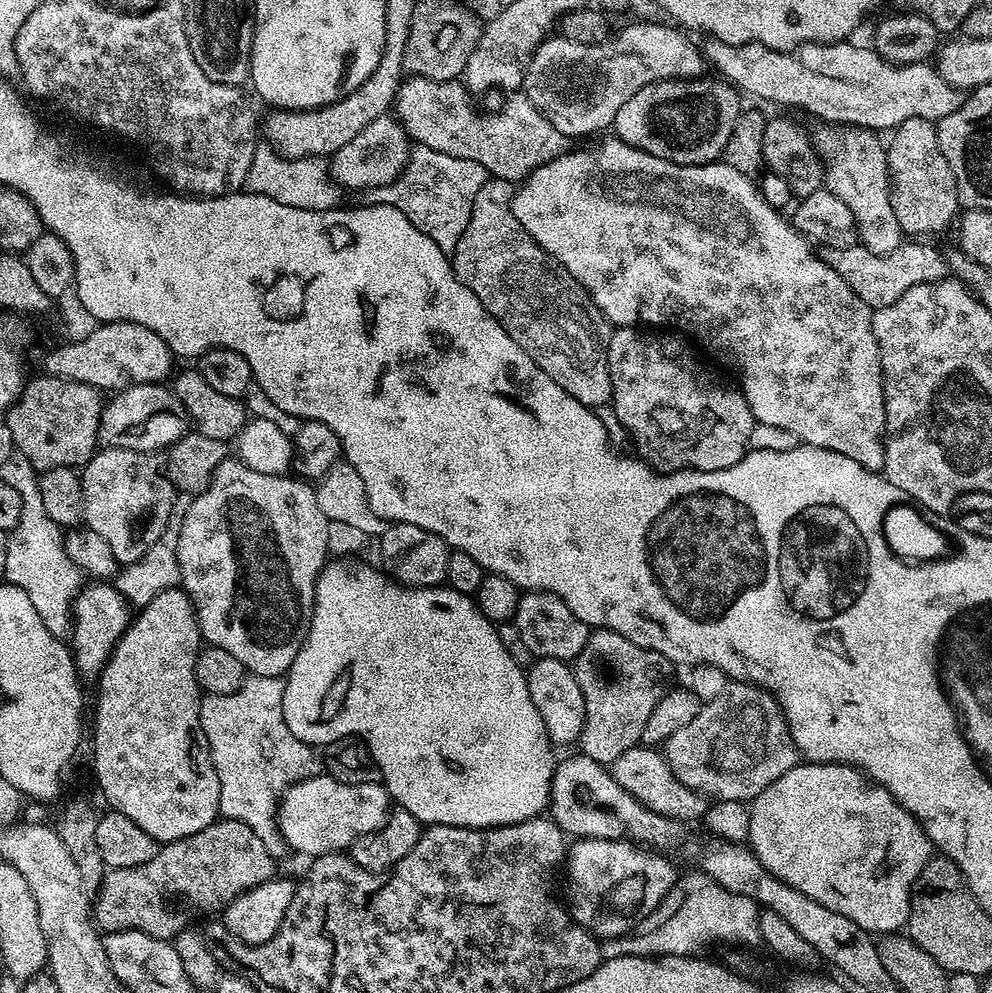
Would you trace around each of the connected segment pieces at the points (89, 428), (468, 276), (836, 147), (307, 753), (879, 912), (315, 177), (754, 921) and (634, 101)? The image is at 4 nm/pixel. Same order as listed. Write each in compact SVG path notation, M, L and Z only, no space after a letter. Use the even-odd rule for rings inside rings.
M40 374L37 380L29 379L25 383L20 397L8 409L8 429L10 430L13 449L26 454L26 458L30 458L30 462L36 468L37 473L55 468L79 469L87 464L98 451L100 419L104 413L105 403L106 400L101 389L89 384L63 380L47 374Z
M490 178L478 190L478 198L474 198L474 210L470 214L470 222L466 222L466 230L462 230L462 238L458 238L458 246L450 254L452 268L463 284L486 306L486 310L530 354L530 358L566 390L578 402L595 409L599 404L607 404L612 399L612 379L608 365L608 343L614 331L613 325L600 313L592 296L574 277L552 259L526 234L526 230L514 218L512 198L514 188L507 180Z
M832 124L815 133L814 143L824 161L823 187L850 207L859 241L864 248L872 254L888 256L903 243L904 233L889 202L886 148L872 132L875 131L864 126Z
M249 675L244 681L244 685L238 690L234 690L234 694L226 694L225 696L205 695L200 702L200 725L206 734L206 742L210 750L210 758L214 762L214 770L218 770L218 782L220 783L220 816L225 820L237 820L246 826L250 826L250 830L254 830L254 834L258 834L258 838L262 838L262 842L266 846L266 850L273 854L279 854L285 851L286 845L283 836L280 835L278 827L278 809L280 807L280 797L283 796L286 789L291 784L297 784L300 780L308 780L310 777L317 775L318 772L318 756L314 753L313 745L302 742L298 738L294 738L294 734L290 734L290 730L284 721L284 711L282 710L282 698L284 697L284 680L279 676L254 676Z
M797 762L790 770L786 770L786 774L782 774L782 778L778 778L770 786L766 786L766 790L762 790L762 794L758 794L755 800L751 801L747 843L762 862L764 869L770 874L774 874L774 878L786 882L786 886L794 886L794 890L806 894L806 898L814 898L814 902L822 902L822 906L826 906L826 910L834 910L835 913L850 918L858 926L862 926L862 930L873 934L896 934L907 925L912 887L918 874L922 874L922 870L934 855L930 838L924 832L921 824L881 784L868 779L859 768L851 764Z
M267 142L257 143L250 170L244 179L244 188L249 192L274 198L282 206L294 206L302 210L330 210L341 203L342 189L332 178L330 164L322 156L303 156L295 160L280 156Z
M711 882L705 883L695 890L691 889L684 900L683 905L677 913L663 923L658 930L649 932L636 932L627 936L616 936L613 940L600 940L601 961L622 958L623 956L646 956L649 958L659 958L661 956L692 956L695 948L700 948L703 944L736 944L732 946L748 946L744 944L761 943L760 939L760 906L756 900L749 898L748 895L738 894L728 891L719 884Z
M723 79L659 80L642 86L618 110L614 134L622 142L666 162L698 166L717 163L742 111L741 93Z

